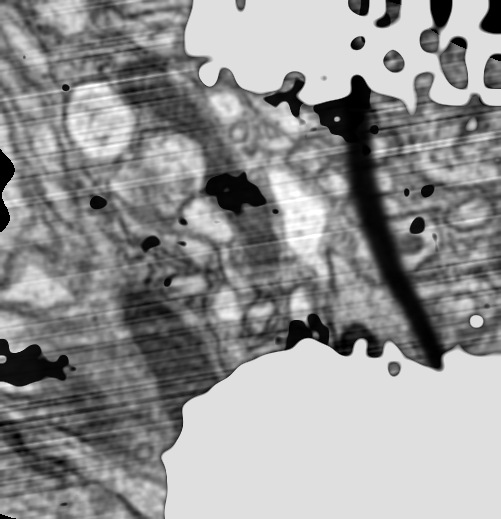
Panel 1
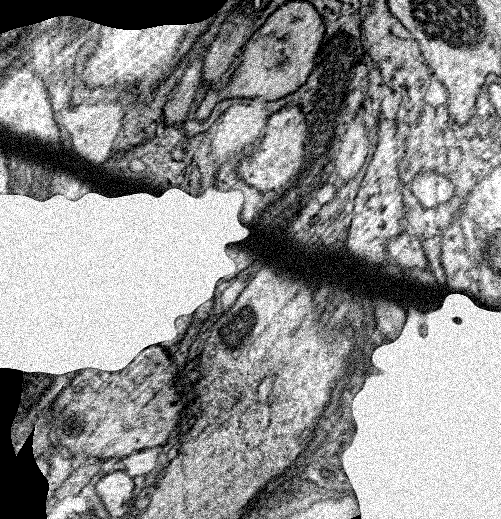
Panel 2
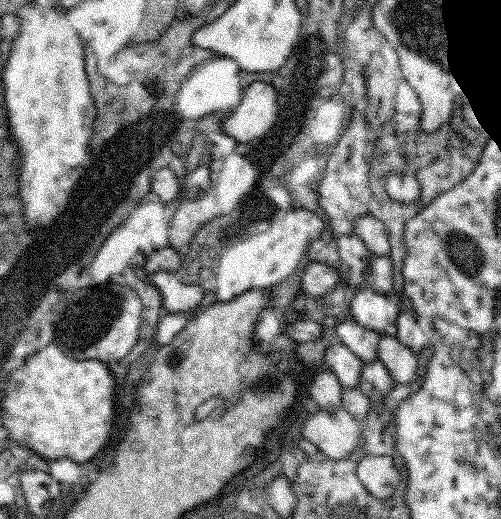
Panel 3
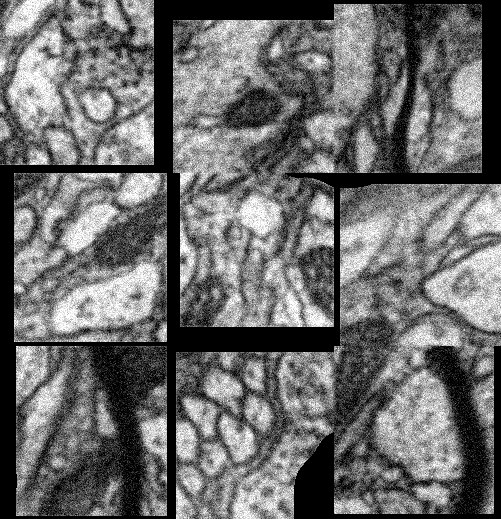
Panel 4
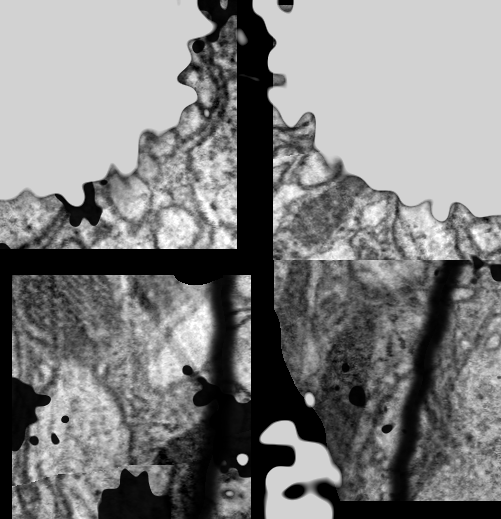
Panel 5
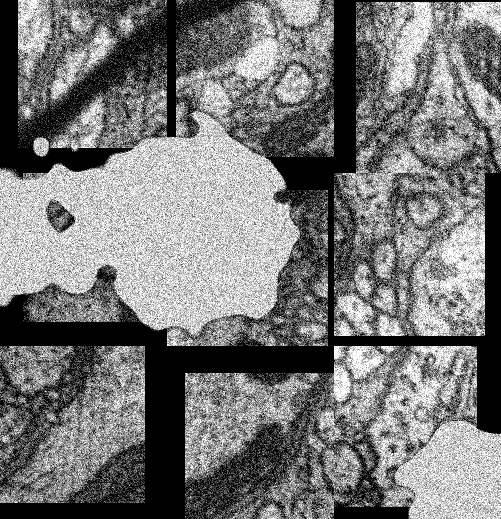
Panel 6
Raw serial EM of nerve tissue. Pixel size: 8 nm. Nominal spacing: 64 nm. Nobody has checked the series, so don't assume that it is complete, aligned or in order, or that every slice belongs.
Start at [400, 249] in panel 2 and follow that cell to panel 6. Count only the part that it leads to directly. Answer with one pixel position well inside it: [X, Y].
[383, 255]

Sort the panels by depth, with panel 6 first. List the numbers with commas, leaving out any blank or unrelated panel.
6, 5, 4, 3, 2, 1

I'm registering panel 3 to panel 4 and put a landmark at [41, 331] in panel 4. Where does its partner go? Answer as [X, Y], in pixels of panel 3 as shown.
[215, 289]

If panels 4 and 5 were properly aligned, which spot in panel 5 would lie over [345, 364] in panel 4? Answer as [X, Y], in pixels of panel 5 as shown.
[326, 383]

